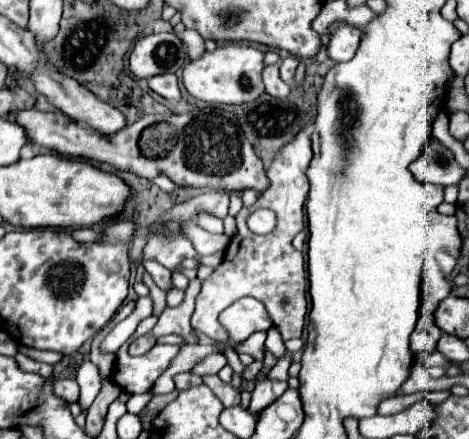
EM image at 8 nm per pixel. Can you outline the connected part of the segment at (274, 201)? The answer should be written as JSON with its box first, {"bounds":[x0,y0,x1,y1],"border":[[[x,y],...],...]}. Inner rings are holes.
{"bounds":[191,128,311,342],"border":[[[303,128],[295,140],[275,156],[271,168],[267,170],[271,186],[257,198],[251,208],[241,208],[241,212],[235,216],[239,232],[231,238],[219,268],[215,268],[213,274],[201,284],[201,292],[195,300],[195,314],[191,318],[191,326],[211,340],[229,342],[225,328],[219,324],[219,314],[241,296],[251,296],[265,304],[273,328],[281,334],[283,340],[301,338],[307,314],[307,280],[303,270],[303,254],[291,246],[291,240],[303,230],[303,202],[309,192],[305,170],[309,168],[311,156],[311,128]],[[257,208],[269,208],[277,216],[275,230],[265,236],[253,236],[245,224],[247,216]]]}

